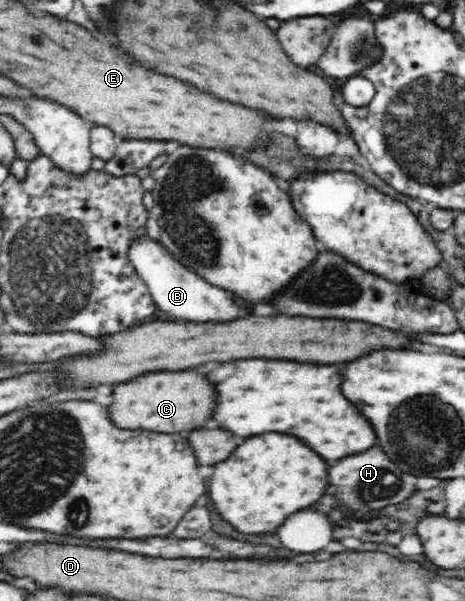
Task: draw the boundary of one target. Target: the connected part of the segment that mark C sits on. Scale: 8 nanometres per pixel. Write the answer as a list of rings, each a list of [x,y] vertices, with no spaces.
[[[162,371],[162,373],[140,375],[136,381],[116,385],[112,397],[114,401],[108,407],[108,415],[110,415],[110,421],[120,429],[178,433],[178,431],[192,431],[192,429],[204,427],[204,423],[208,421],[208,389],[204,389],[204,381],[200,381],[200,377],[196,377],[196,373],[192,371]]]

